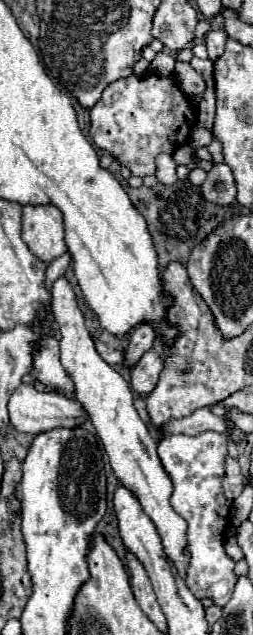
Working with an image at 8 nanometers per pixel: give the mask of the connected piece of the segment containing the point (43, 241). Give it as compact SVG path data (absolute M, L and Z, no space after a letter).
M53 204L23 206L23 240L45 264L63 254L63 216Z

